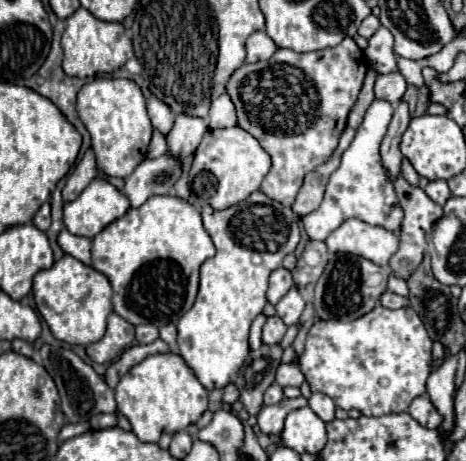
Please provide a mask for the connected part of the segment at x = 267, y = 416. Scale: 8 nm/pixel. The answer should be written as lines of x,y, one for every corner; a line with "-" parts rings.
298,396
298,398
282,398
278,404
274,406
264,406
258,414
258,426
264,434
274,434
278,436
284,428
284,418
288,416
288,412
306,406
306,398

